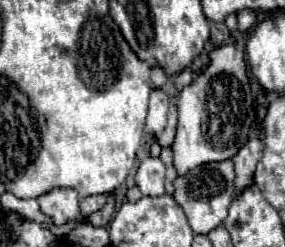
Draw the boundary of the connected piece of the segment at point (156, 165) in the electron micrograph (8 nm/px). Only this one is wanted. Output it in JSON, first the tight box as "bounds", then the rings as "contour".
{"bounds":[136,157,166,197],"contour":[[[148,157],[140,163],[136,173],[136,185],[140,187],[142,195],[160,197],[164,195],[164,179],[166,179],[166,165],[160,157]]]}

